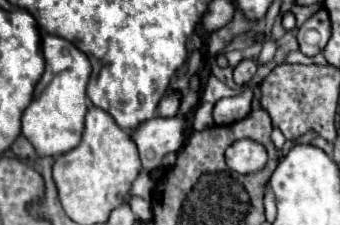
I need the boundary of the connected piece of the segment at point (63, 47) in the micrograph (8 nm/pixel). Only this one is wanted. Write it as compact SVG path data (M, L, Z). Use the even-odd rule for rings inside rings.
M58 35L42 37L42 53L46 59L46 71L36 85L34 99L22 115L22 135L34 145L40 157L58 157L72 151L84 131L86 115L86 85L92 73L88 57L70 41Z

